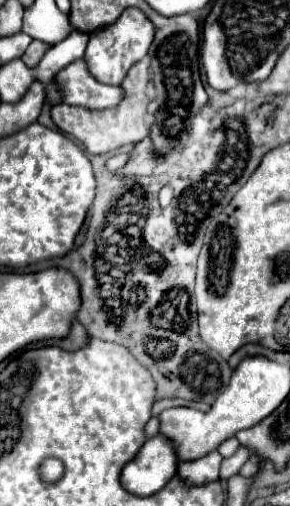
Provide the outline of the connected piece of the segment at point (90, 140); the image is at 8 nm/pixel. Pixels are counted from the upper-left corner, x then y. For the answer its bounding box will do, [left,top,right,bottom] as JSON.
[51,58,149,154]

